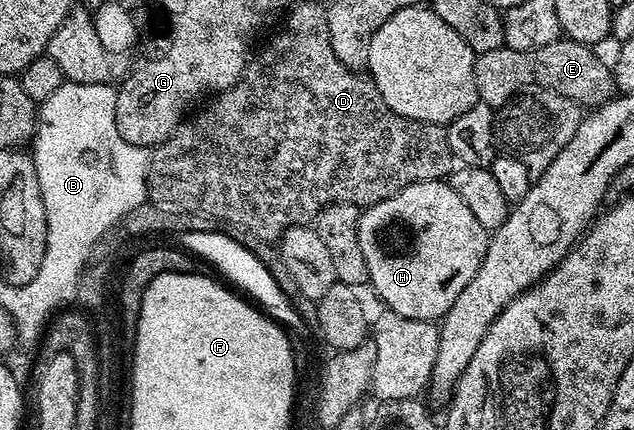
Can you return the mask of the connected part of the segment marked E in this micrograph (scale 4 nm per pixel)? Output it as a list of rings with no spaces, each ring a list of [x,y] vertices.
[[[559,39],[548,43],[548,47],[536,47],[532,51],[516,51],[503,47],[496,51],[479,53],[474,59],[478,100],[491,105],[497,111],[513,101],[527,87],[537,87],[542,91],[564,95],[583,107],[602,105],[615,96],[616,86],[611,66],[607,62],[605,65],[594,53],[597,52],[591,46],[569,39]]]

